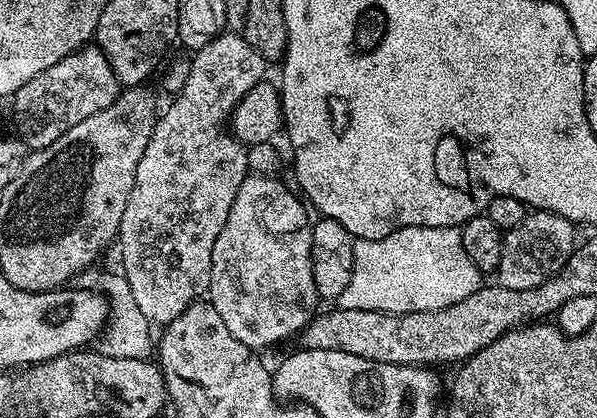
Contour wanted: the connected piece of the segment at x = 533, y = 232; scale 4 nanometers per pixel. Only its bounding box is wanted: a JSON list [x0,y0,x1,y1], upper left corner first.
[495,210,574,290]

